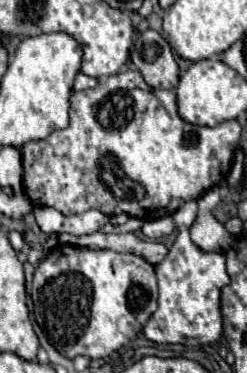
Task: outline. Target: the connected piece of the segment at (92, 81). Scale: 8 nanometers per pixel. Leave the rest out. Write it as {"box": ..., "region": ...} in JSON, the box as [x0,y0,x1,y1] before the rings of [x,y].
{"box":[74,74,98,92],"region":[[[78,74],[76,76],[76,80],[74,80],[74,92],[78,92],[78,90],[86,90],[86,88],[94,88],[98,84],[98,80],[96,78],[90,78],[90,76],[86,76],[86,74]]]}

